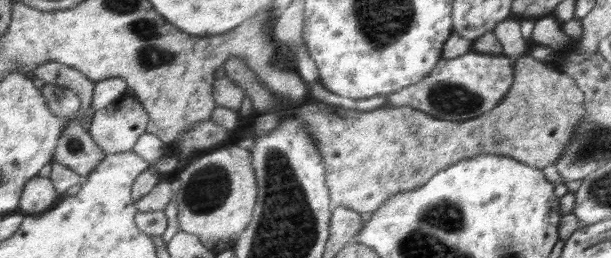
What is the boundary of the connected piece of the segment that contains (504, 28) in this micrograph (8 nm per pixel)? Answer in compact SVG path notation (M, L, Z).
M514 17L499 22L499 24L491 30L502 44L504 56L511 57L515 60L530 54L533 46L531 40L525 40L521 36L520 26L521 20Z

